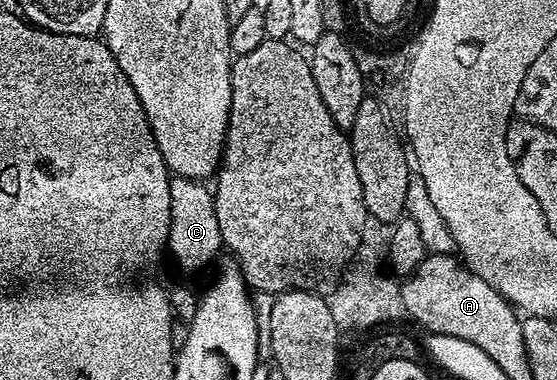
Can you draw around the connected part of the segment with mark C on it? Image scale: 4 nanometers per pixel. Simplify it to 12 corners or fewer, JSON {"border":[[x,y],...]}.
{"border":[[170,178],[168,254],[201,271],[220,251],[213,192]]}

